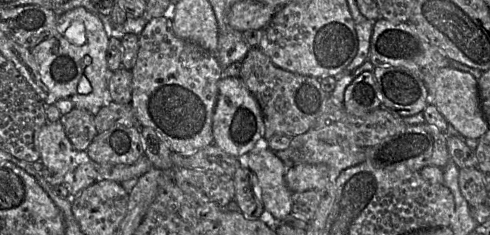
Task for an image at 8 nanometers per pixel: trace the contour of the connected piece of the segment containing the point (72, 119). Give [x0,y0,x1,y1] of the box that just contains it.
[59,107,98,152]

